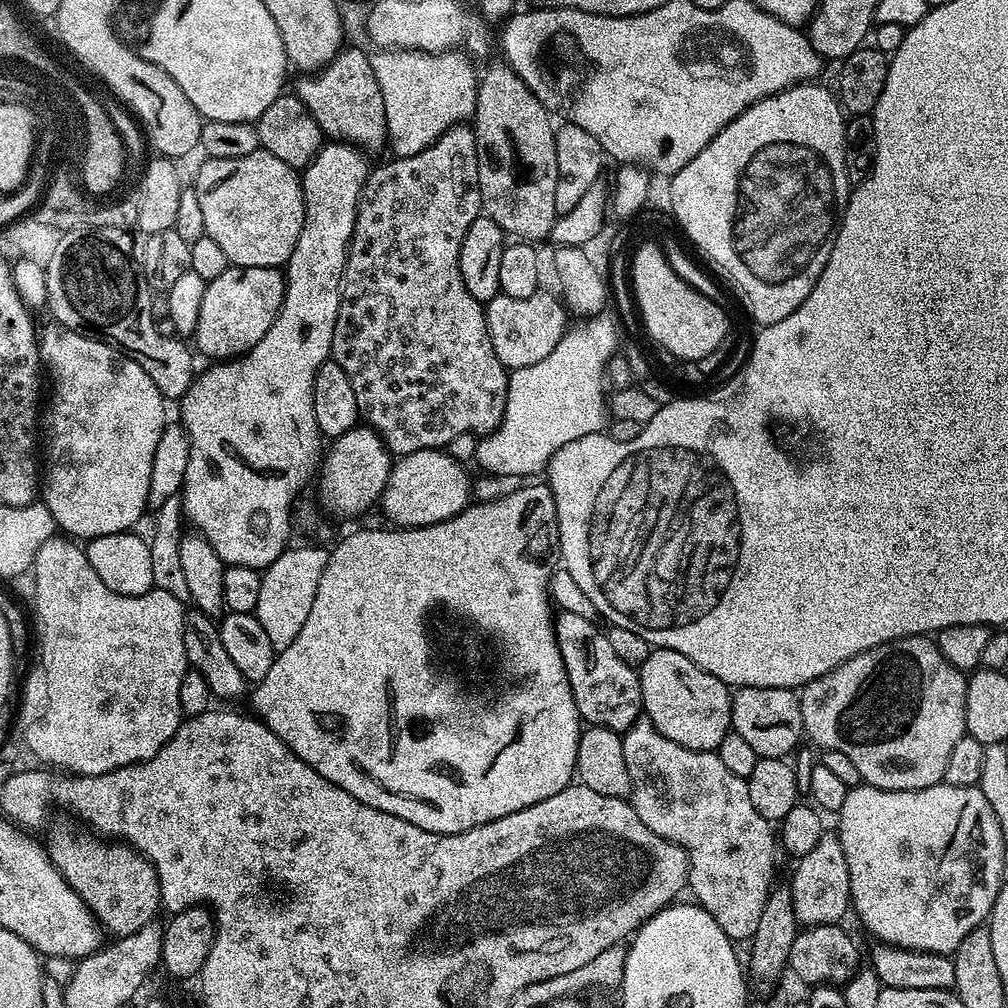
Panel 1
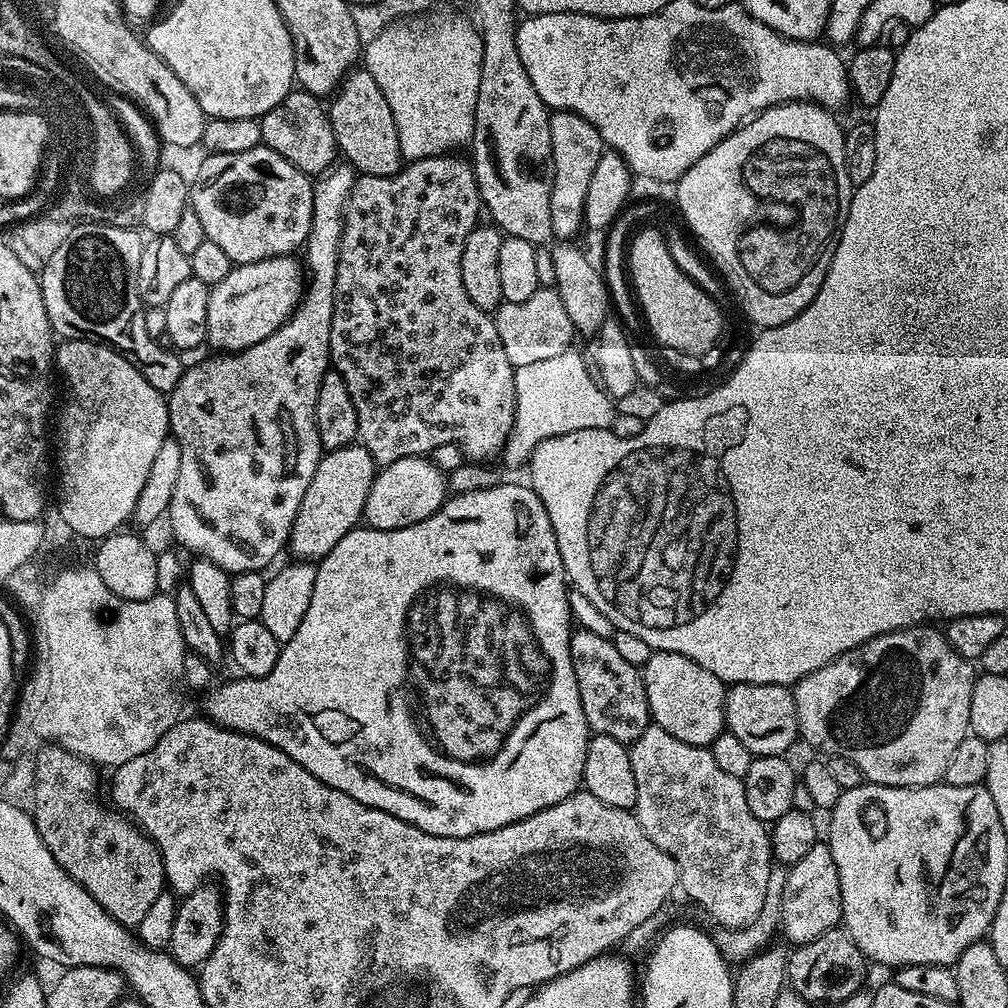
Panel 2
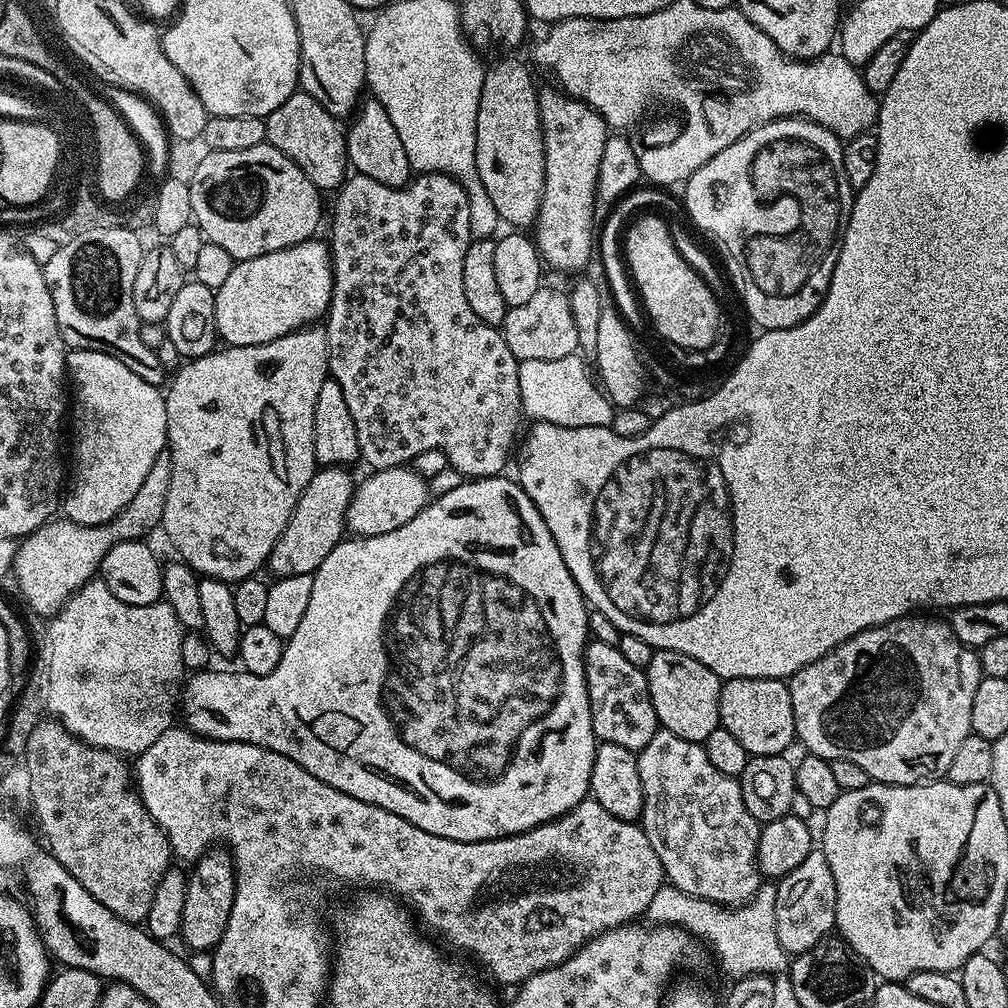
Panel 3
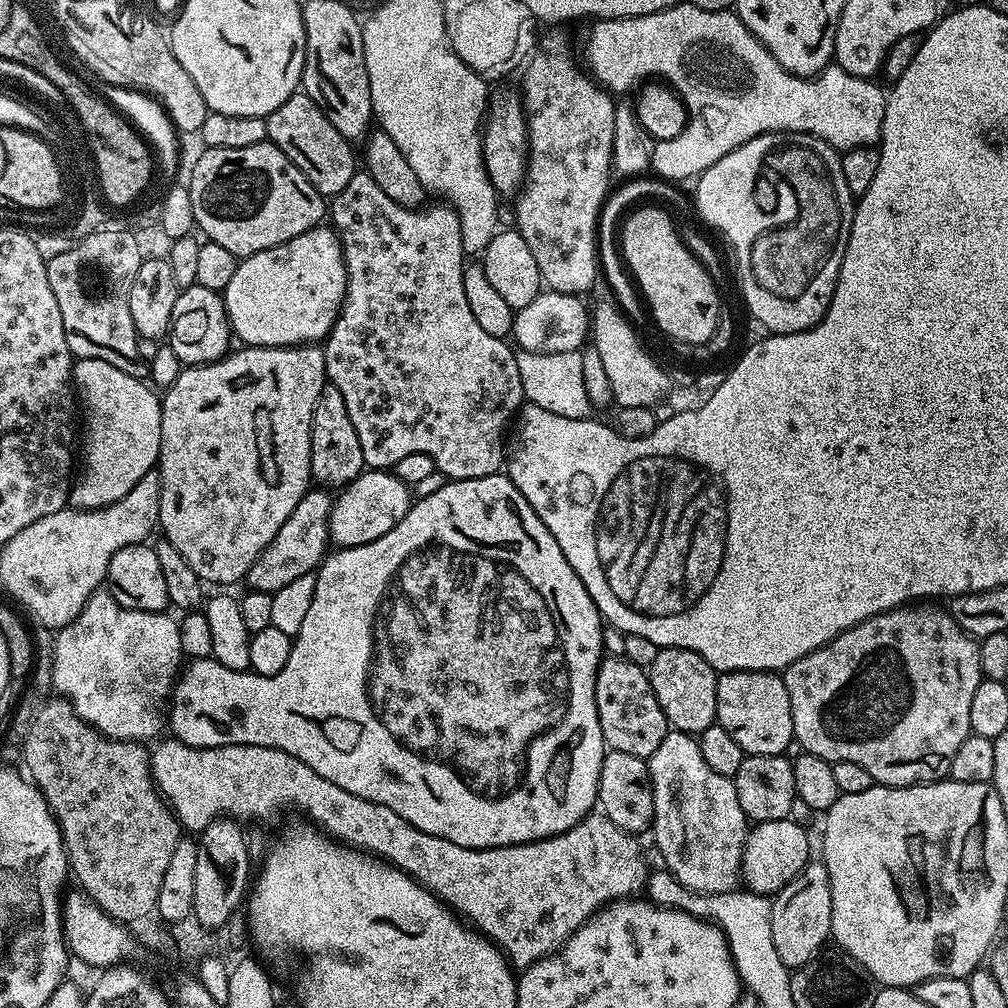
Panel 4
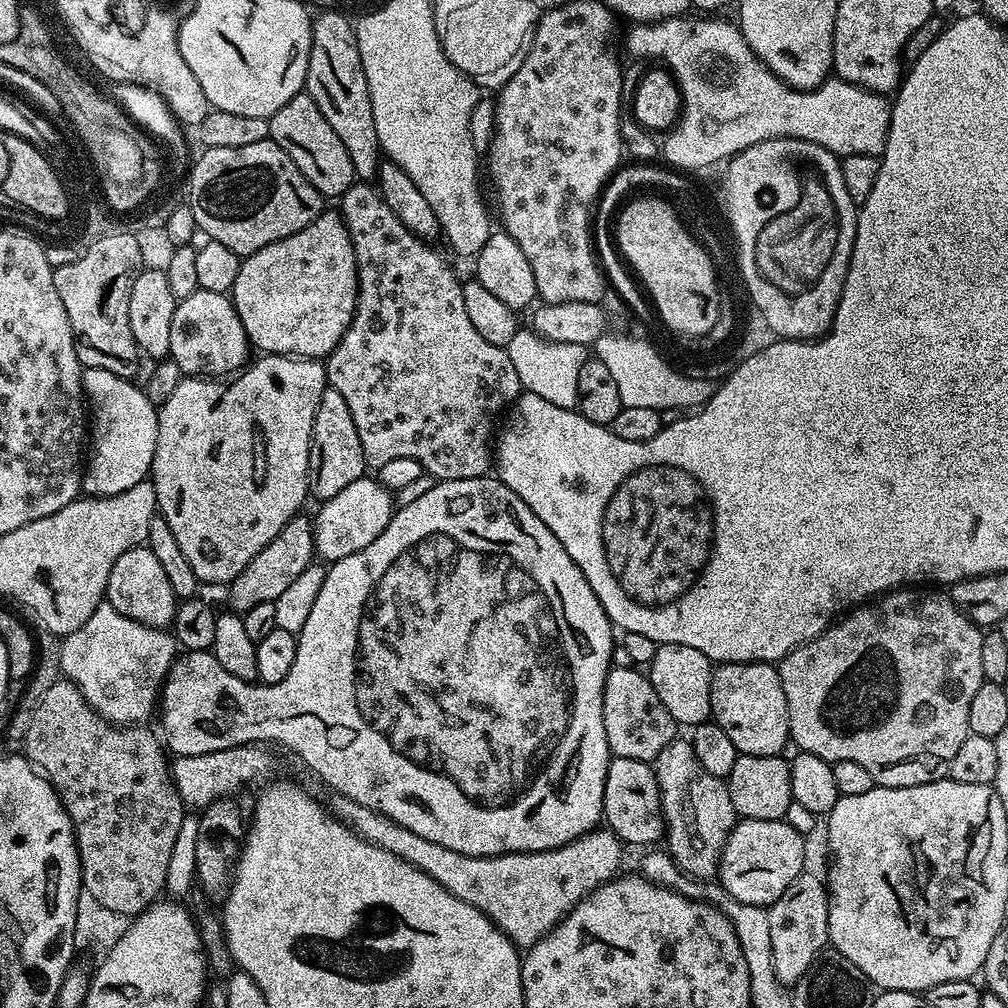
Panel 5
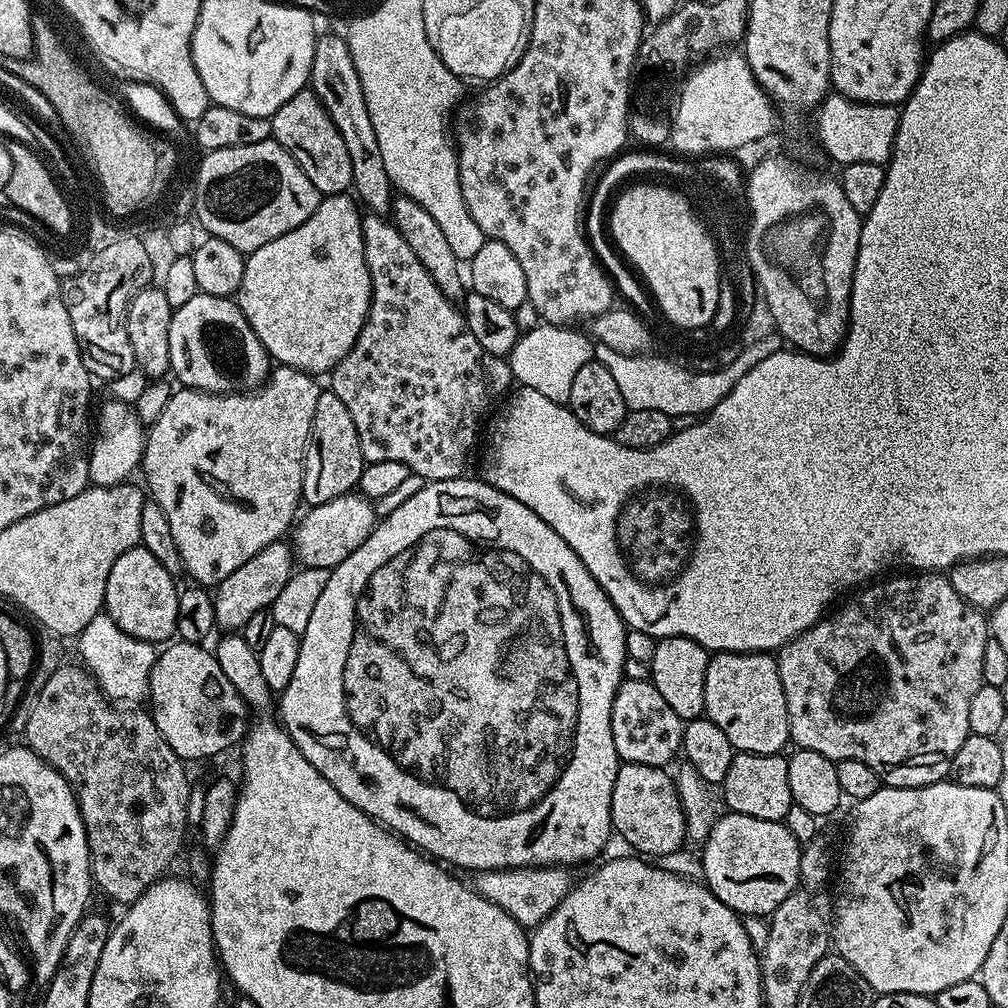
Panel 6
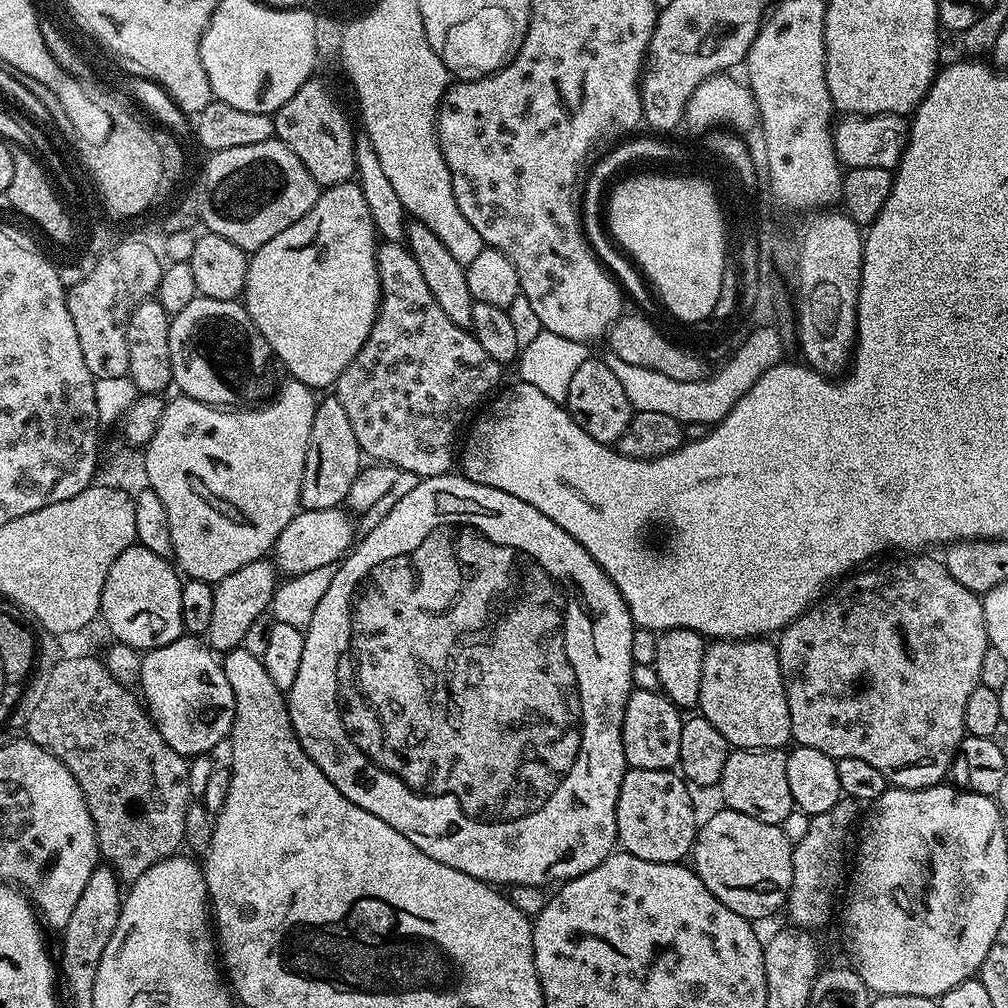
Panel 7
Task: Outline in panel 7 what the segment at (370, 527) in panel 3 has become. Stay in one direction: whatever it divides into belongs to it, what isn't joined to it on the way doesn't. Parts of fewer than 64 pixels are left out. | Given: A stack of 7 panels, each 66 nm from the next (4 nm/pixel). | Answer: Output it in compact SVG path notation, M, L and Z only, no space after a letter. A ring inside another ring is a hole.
M343 507L330 510L305 508L297 512L294 518L290 518L290 522L286 522L286 530L278 534L270 556L276 565L277 573L285 577L297 576L306 574L306 570L318 570L318 566L336 564L353 544L354 520Z

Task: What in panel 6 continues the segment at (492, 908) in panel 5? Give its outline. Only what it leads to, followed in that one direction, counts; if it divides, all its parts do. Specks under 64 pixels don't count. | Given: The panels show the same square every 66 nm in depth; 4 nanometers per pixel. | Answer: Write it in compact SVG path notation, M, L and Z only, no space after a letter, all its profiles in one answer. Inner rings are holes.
M545 866L543 868L499 868L489 872L479 873L475 877L474 887L494 906L500 906L514 920L525 928L531 930L546 919L566 898L572 889L574 876L564 866Z

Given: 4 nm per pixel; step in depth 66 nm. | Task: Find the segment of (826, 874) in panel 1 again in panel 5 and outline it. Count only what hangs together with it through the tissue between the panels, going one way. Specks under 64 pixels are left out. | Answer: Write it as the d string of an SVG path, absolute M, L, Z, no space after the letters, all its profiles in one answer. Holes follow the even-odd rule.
M805 870L786 886L782 898L770 905L768 917L770 918L770 954L774 958L774 974L778 982L785 986L794 986L806 974L806 970L816 961L828 944L828 897L829 889L815 876L811 870Z

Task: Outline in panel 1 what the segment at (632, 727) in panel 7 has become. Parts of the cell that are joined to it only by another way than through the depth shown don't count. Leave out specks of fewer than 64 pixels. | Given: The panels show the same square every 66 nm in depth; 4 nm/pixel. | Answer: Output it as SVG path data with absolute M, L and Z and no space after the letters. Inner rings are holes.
M557 611L554 616L554 627L556 630L556 641L558 642L558 650L562 654L562 666L566 666L566 678L570 682L570 694L574 696L574 706L578 710L581 721L585 725L594 727L594 728L605 728L606 730L614 730L618 733L625 733L628 730L628 727L634 723L635 720L641 719L642 709L644 703L642 702L642 690L640 689L640 678L637 672L637 669L631 664L622 662L622 658L618 658L618 653L610 647L610 638L608 637L607 631L602 627L599 628L599 623L587 620L582 618L581 615L570 614L563 611Z

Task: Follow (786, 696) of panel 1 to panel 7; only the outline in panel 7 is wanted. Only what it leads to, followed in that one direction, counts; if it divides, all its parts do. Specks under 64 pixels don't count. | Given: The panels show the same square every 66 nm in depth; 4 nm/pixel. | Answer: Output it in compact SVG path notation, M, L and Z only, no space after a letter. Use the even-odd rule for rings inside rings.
M768 638L755 640L713 639L704 649L702 658L702 690L698 705L699 715L704 716L726 738L733 749L737 748L778 748L792 740L790 726L790 706L786 702L784 679L780 673L780 663L776 644Z

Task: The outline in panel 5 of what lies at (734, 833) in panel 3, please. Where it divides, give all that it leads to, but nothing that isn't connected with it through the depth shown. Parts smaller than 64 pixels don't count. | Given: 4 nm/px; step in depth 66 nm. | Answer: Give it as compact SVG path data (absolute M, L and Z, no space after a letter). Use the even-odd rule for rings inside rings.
M688 738L672 740L670 746L658 754L654 767L664 811L667 852L676 859L682 870L686 870L686 874L698 880L715 877L724 844L738 822L727 783L702 767Z

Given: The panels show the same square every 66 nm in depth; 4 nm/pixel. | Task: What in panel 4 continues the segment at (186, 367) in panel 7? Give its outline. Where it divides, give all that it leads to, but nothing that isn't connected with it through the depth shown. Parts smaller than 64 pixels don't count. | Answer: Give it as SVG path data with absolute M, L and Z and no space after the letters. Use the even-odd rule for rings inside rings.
M197 283L191 288L183 289L174 302L174 314L166 337L167 347L178 354L181 365L213 364L216 360L223 360L230 351L228 340L230 341L228 315L221 293L206 290Z

